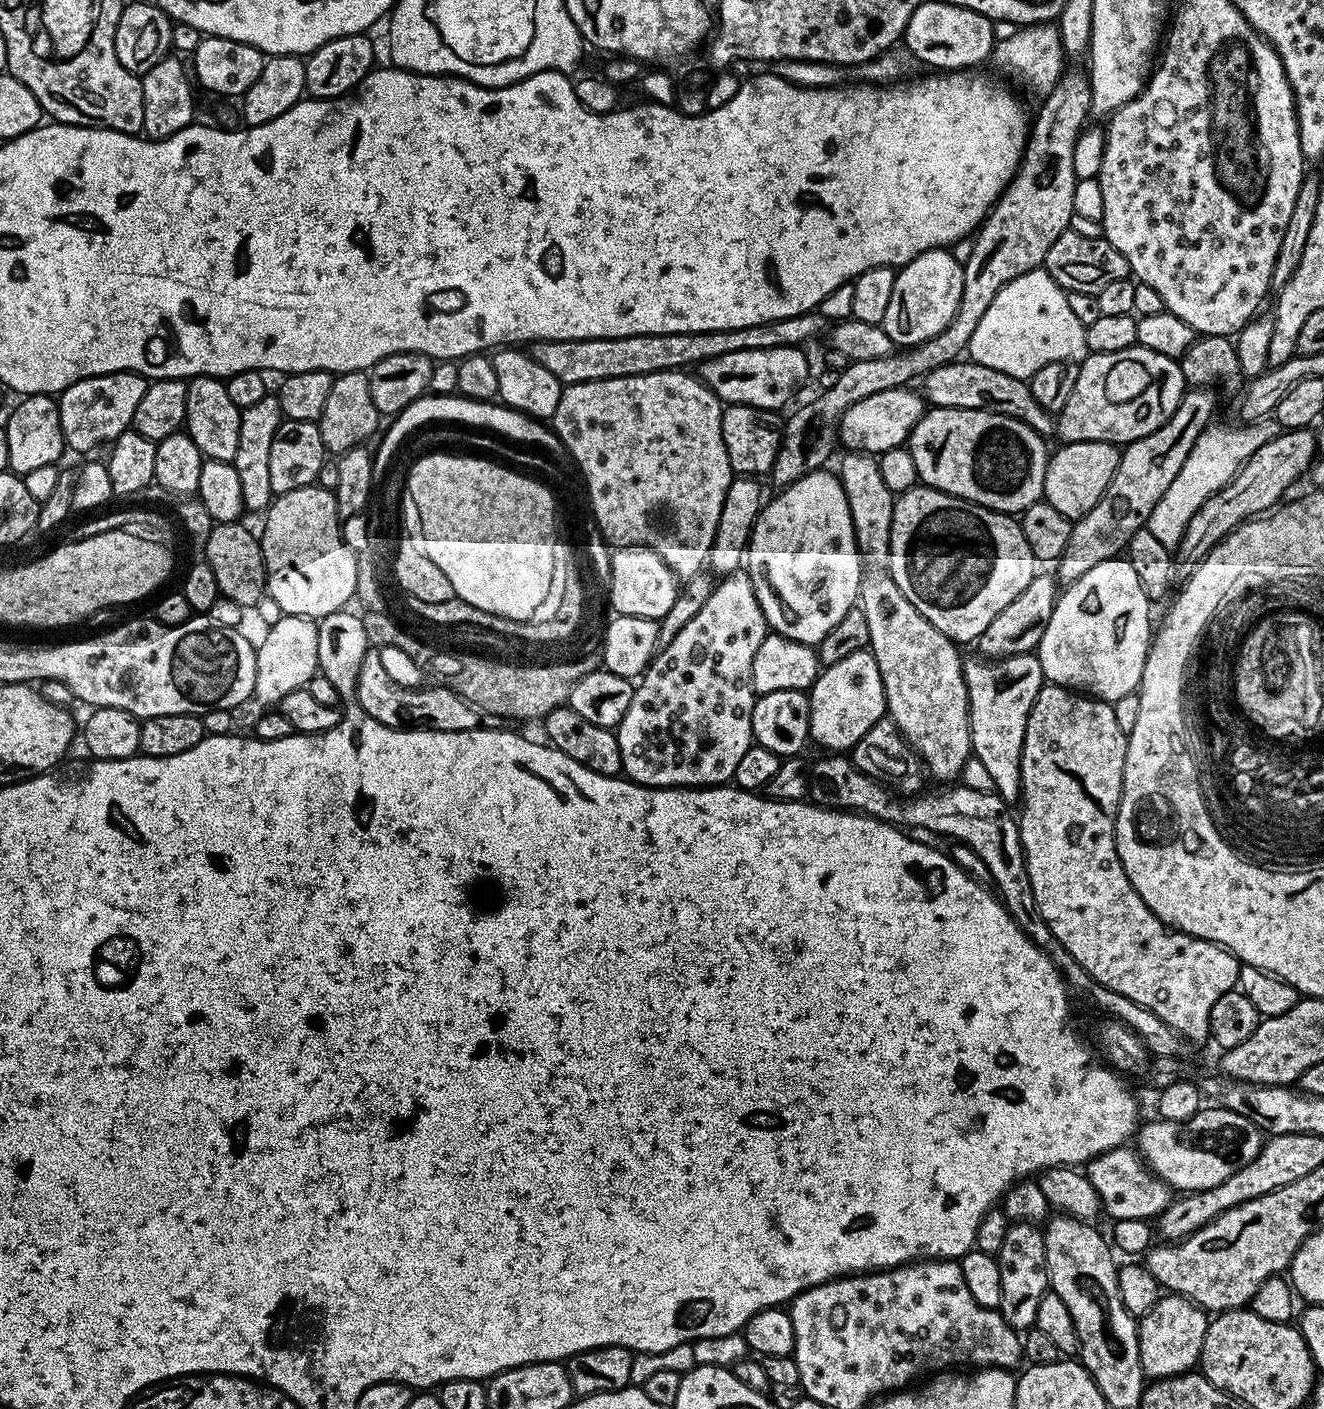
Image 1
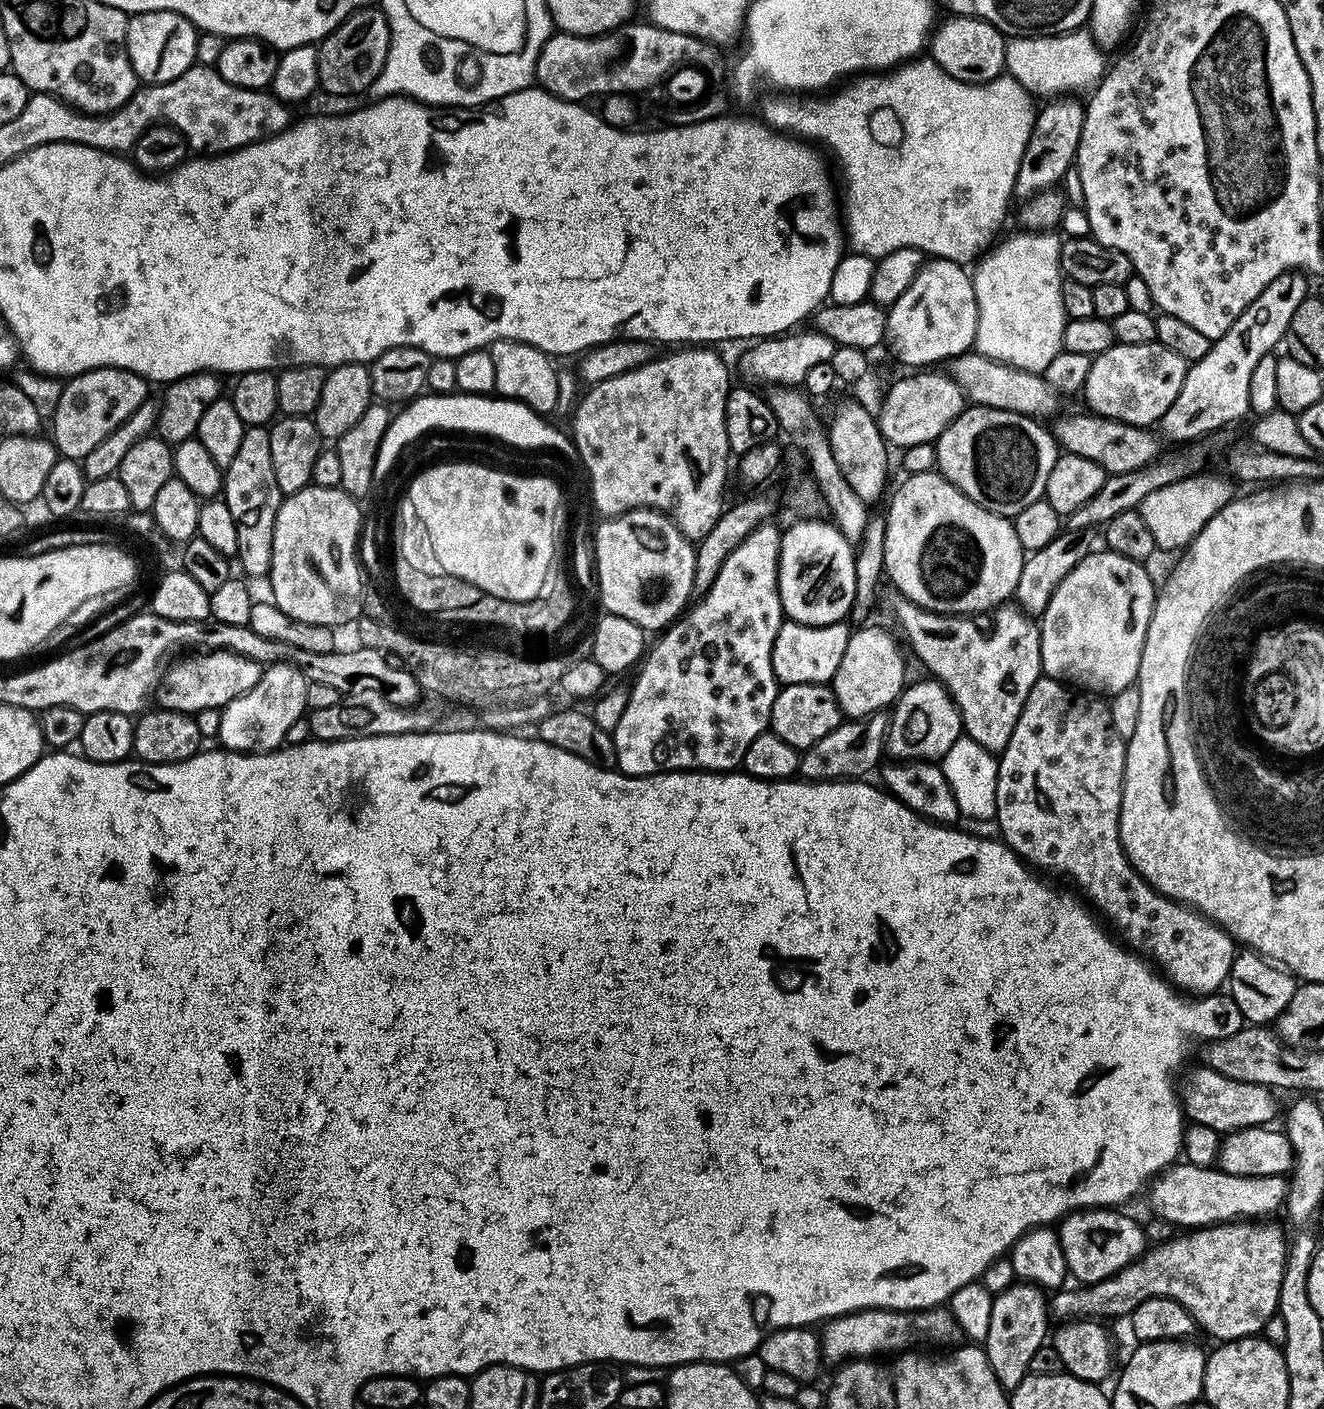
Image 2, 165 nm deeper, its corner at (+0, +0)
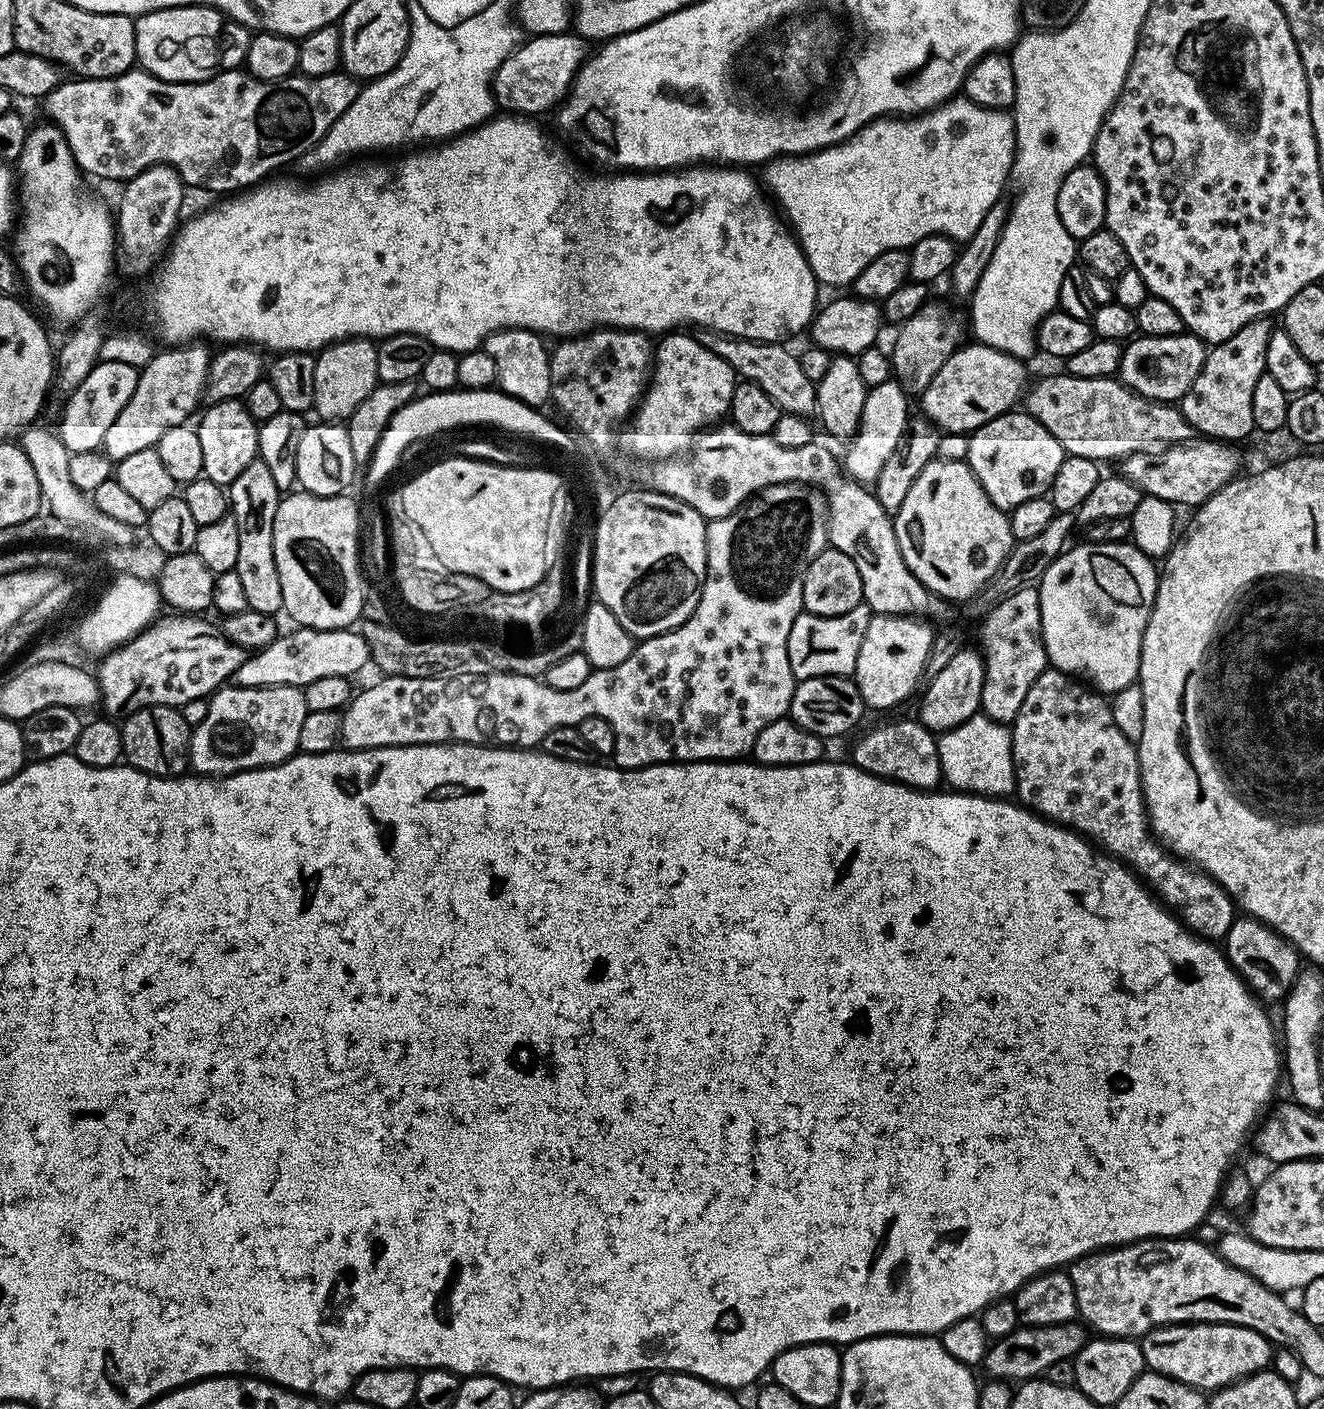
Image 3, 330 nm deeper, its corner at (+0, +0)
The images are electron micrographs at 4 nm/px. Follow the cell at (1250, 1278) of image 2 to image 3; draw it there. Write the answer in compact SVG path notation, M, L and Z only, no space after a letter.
M1073 1322L1071 1324L1059 1324L1058 1326L1042 1326L1041 1328L1030 1328L1027 1326L1018 1326L1010 1334L1006 1334L1002 1339L995 1341L989 1347L987 1354L984 1355L984 1363L982 1365L983 1371L986 1370L987 1374L993 1380L1003 1380L1005 1382L1027 1382L1029 1380L1035 1380L1037 1378L1043 1377L1046 1370L1050 1370L1050 1366L1054 1366L1054 1362L1062 1362L1063 1360L1072 1360L1078 1354L1078 1350L1082 1350L1082 1346L1088 1343L1090 1339L1090 1332L1083 1323Z

